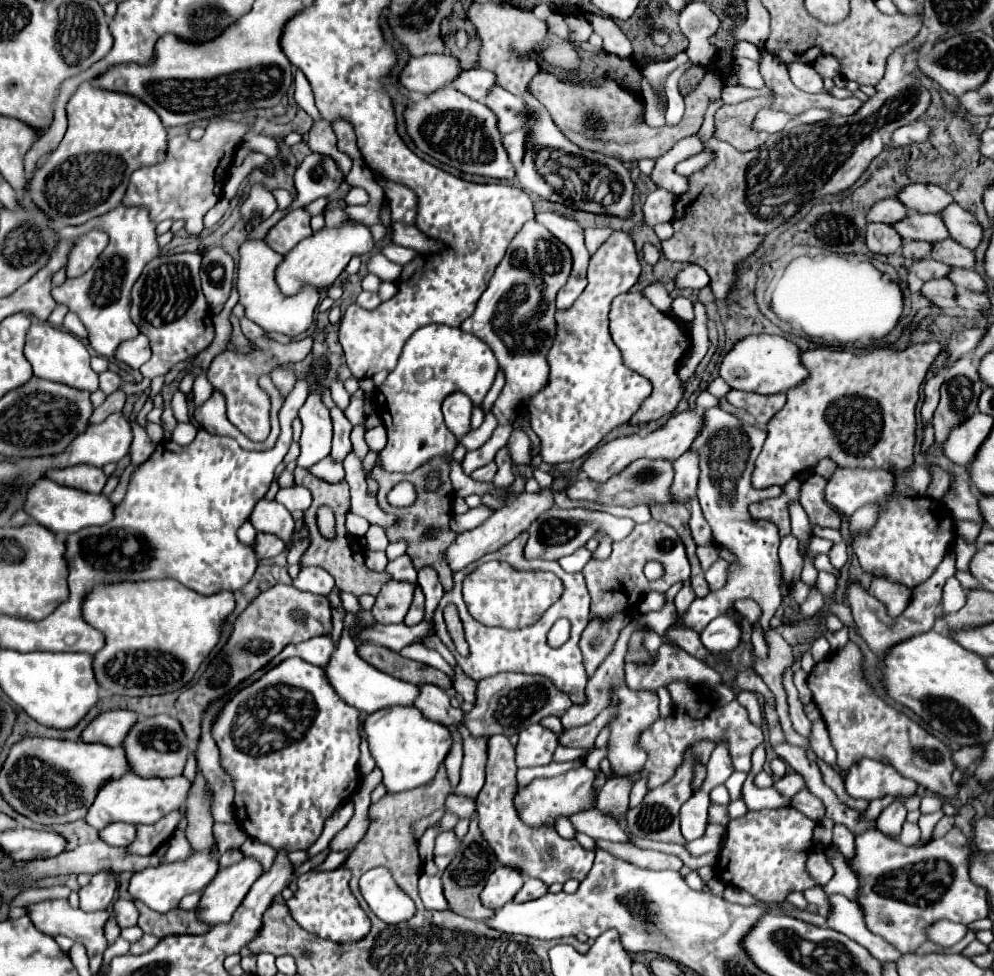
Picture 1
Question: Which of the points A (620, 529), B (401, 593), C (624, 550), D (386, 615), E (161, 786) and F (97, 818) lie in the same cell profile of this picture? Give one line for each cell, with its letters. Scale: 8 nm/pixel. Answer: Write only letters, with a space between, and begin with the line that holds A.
A
B D
C
E F

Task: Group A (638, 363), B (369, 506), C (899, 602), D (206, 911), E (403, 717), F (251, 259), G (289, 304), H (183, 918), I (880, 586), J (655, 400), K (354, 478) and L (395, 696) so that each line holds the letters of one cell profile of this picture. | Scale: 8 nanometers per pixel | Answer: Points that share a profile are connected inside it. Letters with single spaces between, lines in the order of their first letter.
A J
B K
C I
D
E
F G
H
L

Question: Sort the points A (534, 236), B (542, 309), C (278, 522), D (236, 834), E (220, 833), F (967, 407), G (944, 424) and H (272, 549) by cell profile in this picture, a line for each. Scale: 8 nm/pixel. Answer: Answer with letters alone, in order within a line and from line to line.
A B
C
D E
F G
H

